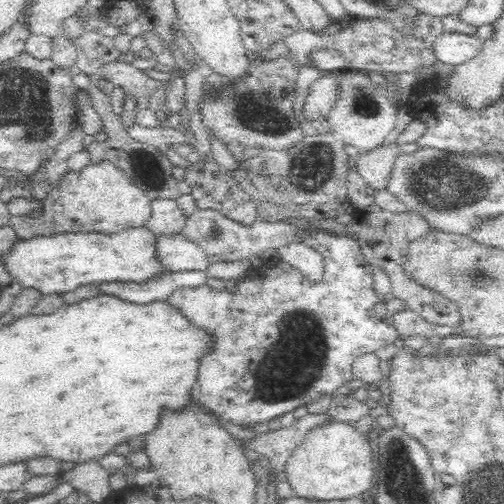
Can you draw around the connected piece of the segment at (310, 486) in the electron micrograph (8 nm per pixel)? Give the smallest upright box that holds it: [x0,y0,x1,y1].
[283,423,374,501]

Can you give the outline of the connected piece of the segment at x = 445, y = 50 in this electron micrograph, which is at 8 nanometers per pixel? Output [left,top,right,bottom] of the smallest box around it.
[432,31,484,67]

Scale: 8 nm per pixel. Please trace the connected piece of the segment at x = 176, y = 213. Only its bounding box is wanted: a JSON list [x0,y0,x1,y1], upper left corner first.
[145,200,187,235]

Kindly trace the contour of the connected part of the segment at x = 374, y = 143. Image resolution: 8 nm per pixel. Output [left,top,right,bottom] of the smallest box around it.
[327,72,398,153]

